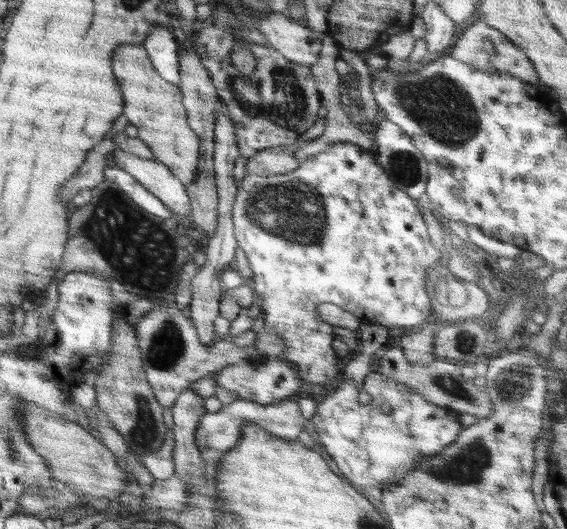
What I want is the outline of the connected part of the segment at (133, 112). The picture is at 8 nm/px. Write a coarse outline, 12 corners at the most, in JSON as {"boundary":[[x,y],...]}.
{"boundary":[[121,45],[112,70],[123,114],[155,161],[189,184],[199,137],[179,87],[143,45]]}

